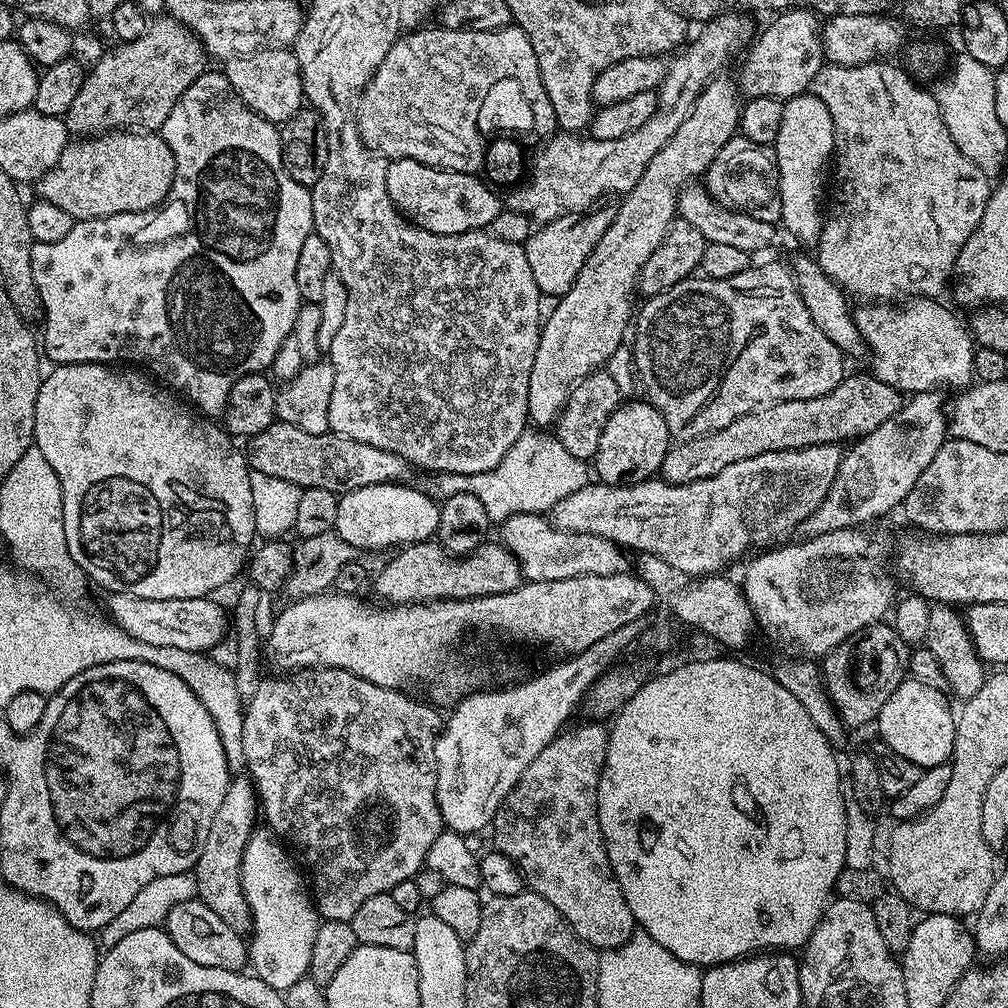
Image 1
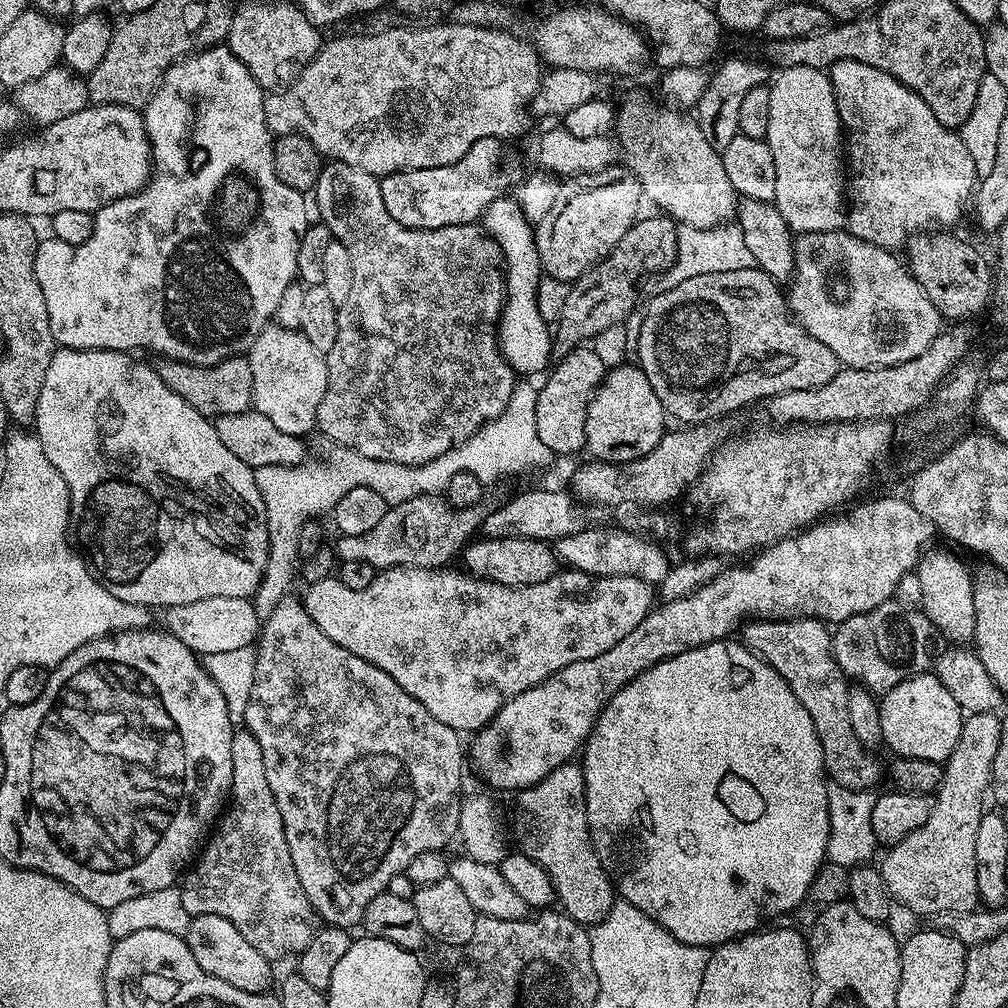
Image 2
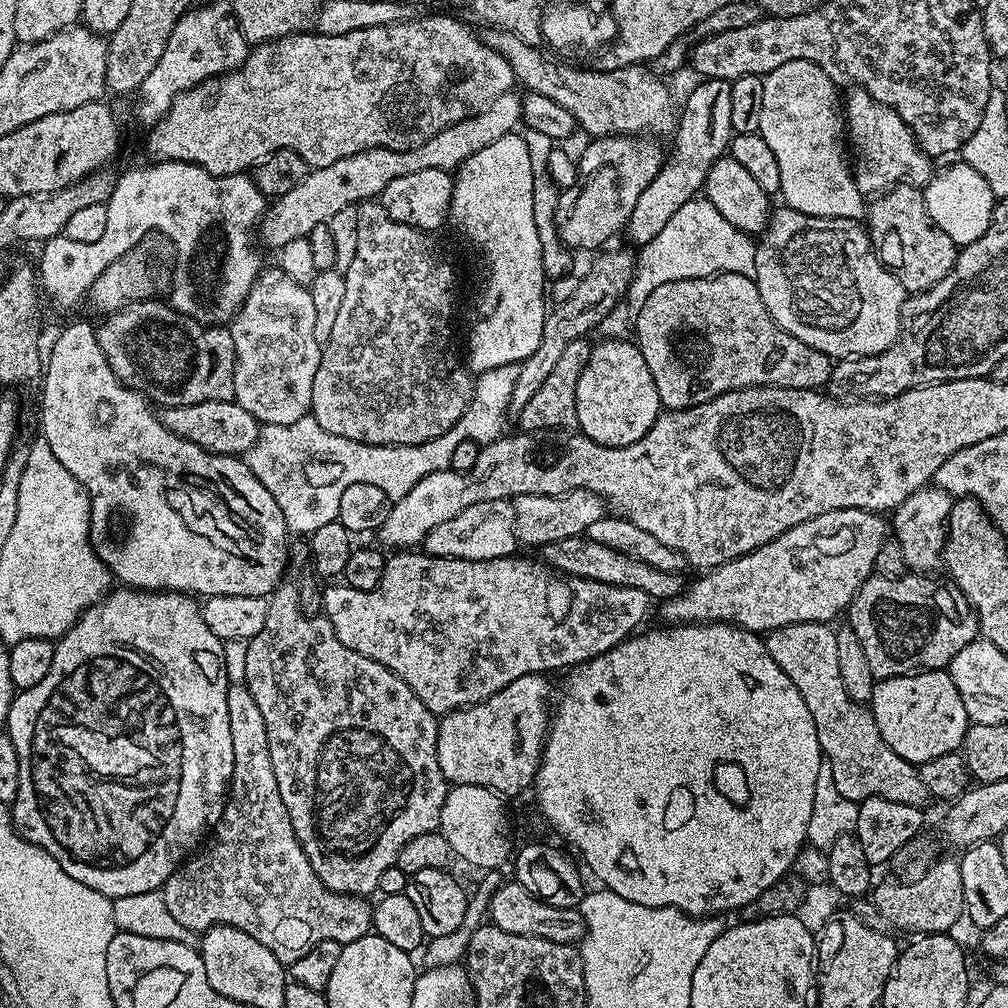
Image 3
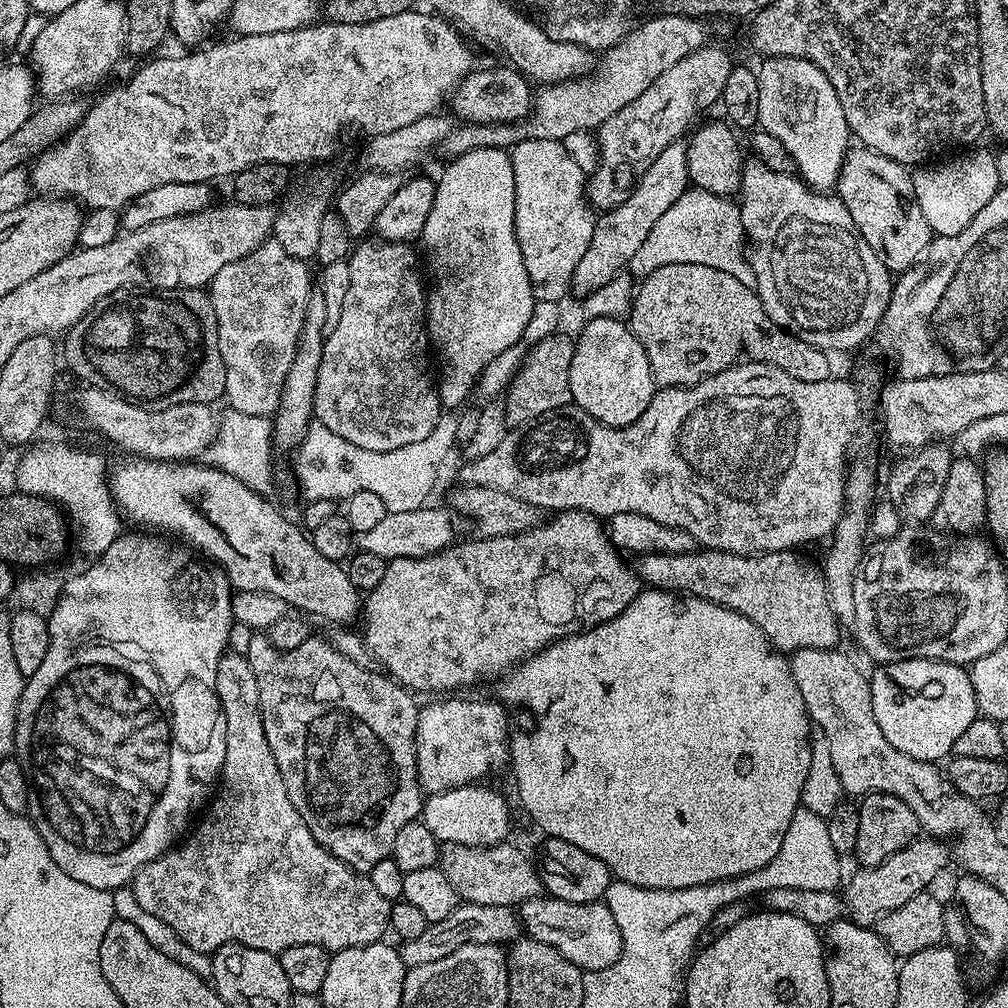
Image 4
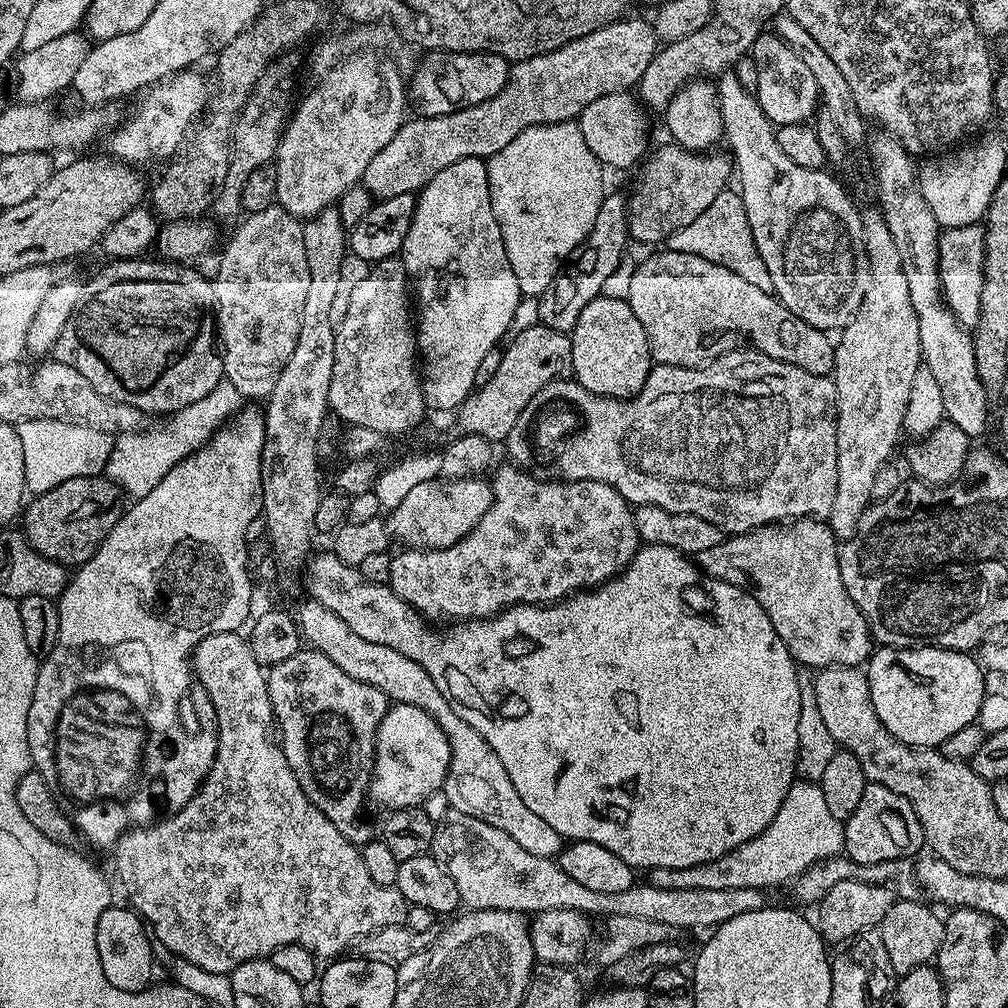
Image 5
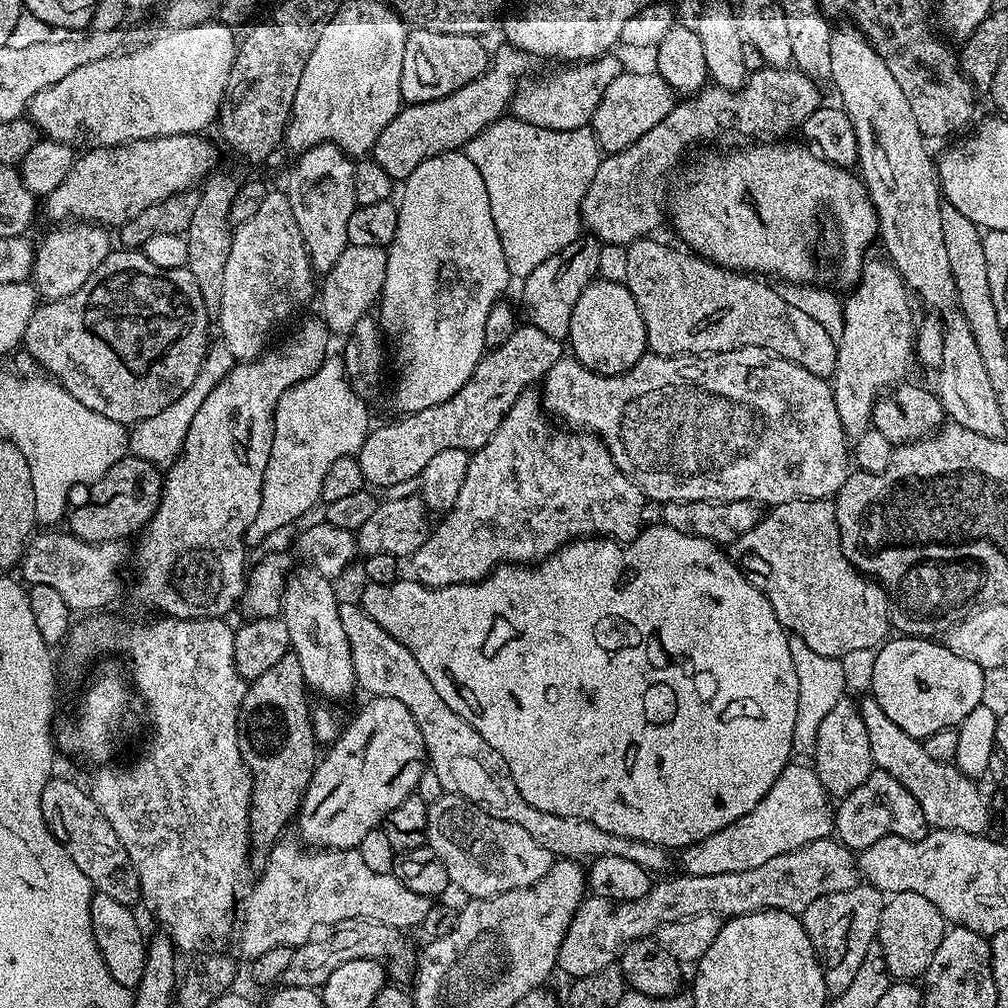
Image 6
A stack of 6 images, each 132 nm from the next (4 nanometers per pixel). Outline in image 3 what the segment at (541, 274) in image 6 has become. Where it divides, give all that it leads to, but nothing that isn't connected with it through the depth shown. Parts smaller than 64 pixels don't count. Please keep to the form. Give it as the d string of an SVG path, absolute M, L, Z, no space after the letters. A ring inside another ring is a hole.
M704 78L696 89L687 93L684 100L684 109L681 107L676 121L676 131L671 137L672 140L672 160L665 159L660 165L658 174L646 190L642 190L642 195L638 197L638 202L634 205L634 212L630 214L626 225L626 236L633 240L636 246L644 245L657 237L661 233L666 222L670 221L675 213L686 202L697 199L698 193L704 187L704 179L710 170L710 166L729 151L730 141L734 135L731 126L731 83L727 80L710 80Z

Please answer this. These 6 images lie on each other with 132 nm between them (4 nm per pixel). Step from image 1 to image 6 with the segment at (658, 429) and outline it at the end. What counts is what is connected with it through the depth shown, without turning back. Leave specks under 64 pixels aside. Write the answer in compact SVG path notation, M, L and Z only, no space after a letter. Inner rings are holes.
M599 278L588 284L578 302L574 302L567 343L571 355L582 362L582 366L603 376L621 376L634 367L649 351L649 346L646 322L642 322L638 302L634 302L634 294L630 294L627 284Z

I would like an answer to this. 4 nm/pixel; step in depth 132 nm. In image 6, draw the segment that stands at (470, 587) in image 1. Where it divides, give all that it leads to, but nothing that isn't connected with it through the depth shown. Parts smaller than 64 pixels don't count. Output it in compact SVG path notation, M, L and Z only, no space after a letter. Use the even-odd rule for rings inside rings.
M831 499L827 500L791 500L785 504L777 504L769 507L767 511L761 515L753 528L746 530L746 534L736 537L731 544L727 545L726 551L728 557L732 559L742 570L742 574L749 580L758 591L764 593L764 597L770 602L770 606L774 610L774 614L778 618L778 622L783 626L784 631L802 638L807 646L810 646L817 654L830 657L847 658L851 652L864 652L875 650L889 639L890 636L890 597L888 591L884 589L884 585L873 580L871 576L864 575L863 572L857 570L852 563L846 558L846 554L840 545L840 531L838 530L838 522L836 521L836 505Z

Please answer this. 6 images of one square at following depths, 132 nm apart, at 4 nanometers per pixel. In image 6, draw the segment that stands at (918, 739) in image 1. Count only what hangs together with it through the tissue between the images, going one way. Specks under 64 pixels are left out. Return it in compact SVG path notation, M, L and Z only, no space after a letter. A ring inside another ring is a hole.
M903 634L895 638L875 649L872 660L870 695L882 706L886 718L917 738L960 725L981 703L985 669L935 639Z

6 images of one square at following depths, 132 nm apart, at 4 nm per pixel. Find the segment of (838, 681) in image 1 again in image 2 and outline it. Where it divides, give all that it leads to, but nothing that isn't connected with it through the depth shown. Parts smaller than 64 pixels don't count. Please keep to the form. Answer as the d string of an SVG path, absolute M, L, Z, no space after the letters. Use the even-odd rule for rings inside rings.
M889 602L835 625L832 632L832 656L845 676L859 682L873 694L883 694L898 682L902 682L910 676L927 673L933 667L932 639L937 639L937 636L936 629L933 628L923 611L909 610L900 604Z

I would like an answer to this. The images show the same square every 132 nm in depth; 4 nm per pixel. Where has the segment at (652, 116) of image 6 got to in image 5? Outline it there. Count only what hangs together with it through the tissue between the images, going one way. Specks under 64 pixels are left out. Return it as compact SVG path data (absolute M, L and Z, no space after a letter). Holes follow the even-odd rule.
M623 91L590 102L589 106L577 117L577 124L582 130L582 138L590 152L599 159L601 165L609 169L632 167L643 159L646 144L646 118L636 112L638 102L633 93ZM644 152L644 153L643 153Z

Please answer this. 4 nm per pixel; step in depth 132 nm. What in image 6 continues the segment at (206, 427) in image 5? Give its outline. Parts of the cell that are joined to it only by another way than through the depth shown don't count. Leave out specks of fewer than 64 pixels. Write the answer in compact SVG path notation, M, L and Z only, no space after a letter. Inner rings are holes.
M213 339L208 345L208 353L202 362L202 370L198 370L198 378L194 378L194 386L190 386L190 390L182 394L182 398L170 402L166 410L154 414L154 418L139 420L137 424L131 425L128 438L131 455L157 466L171 465L182 450L186 430L190 430L190 422L194 422L194 414L198 414L198 406L202 406L202 402L206 402L206 394L210 394L210 390L214 390L214 386L218 386L218 382L228 376L233 363L230 346L226 346L224 340Z

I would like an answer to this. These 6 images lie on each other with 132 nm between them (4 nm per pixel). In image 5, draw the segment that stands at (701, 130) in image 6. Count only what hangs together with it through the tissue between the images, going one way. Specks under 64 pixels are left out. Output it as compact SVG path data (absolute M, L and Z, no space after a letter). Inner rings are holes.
M668 142L668 145L665 146L665 148L660 148L657 150L656 153L653 154L652 157L649 155L647 159L643 161L642 167L644 166L644 169L640 172L640 177L636 180L636 189L632 192L632 197L629 195L627 197L626 203L628 206L628 231L630 233L631 239L633 241L636 240L640 244L656 244L652 246L660 246L663 245L665 242L670 239L672 235L675 234L676 231L682 230L684 226L687 226L690 224L690 222L694 221L694 218L698 218L700 214L708 206L710 206L710 202L714 200L714 198L718 197L718 194L722 194L724 189L727 189L729 187L730 182L728 182L728 179L731 181L734 176L734 165L732 163L731 155L723 154L724 156L712 156L716 154L705 154L703 152L687 152L684 148L680 147L679 144L675 142Z

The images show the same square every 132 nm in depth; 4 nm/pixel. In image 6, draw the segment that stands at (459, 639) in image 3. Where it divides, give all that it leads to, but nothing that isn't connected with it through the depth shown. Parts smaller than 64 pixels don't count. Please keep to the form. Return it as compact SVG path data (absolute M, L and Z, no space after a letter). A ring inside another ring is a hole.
M529 390L523 392L510 406L510 410L490 439L486 446L475 449L470 455L470 466L466 466L466 482L462 482L462 490L458 493L458 498L450 511L443 513L440 525L433 527L429 531L426 542L418 546L418 550L410 558L412 564L411 575L419 580L427 588L441 588L442 586L454 586L455 584L474 584L491 574L493 568L499 568L502 564L531 564L545 560L550 554L554 554L571 540L588 538L595 534L600 538L618 540L622 544L629 544L642 530L644 520L644 504L646 497L644 491L630 479L624 471L614 462L610 450L600 441L600 437L593 436L587 430L568 430L572 432L563 432L560 428L555 428L551 424L549 413L545 412L544 406L539 395L535 391Z

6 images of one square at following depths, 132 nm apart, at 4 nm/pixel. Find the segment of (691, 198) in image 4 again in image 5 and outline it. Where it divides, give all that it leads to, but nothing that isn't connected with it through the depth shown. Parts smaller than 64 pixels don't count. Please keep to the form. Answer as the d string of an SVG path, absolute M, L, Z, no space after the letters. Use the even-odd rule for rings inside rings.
M727 188L710 202L694 221L678 230L666 242L667 249L678 253L695 254L706 261L716 262L734 274L741 275L746 282L753 283L758 290L772 292L770 274L761 255L754 246L753 232L746 218L745 204L737 191Z

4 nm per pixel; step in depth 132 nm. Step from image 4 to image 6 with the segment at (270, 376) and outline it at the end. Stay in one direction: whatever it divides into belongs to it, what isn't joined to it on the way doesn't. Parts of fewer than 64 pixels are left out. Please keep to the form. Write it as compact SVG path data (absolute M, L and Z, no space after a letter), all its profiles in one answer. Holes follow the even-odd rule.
M269 190L262 198L262 206L246 222L242 222L233 231L230 258L226 258L226 279L222 282L222 302L218 309L220 315L219 339L230 346L230 354L240 362L256 359L269 347L268 339L272 331L283 320L288 320L303 304L313 303L318 288L314 283L312 264L308 260L308 251L302 242L298 222L294 222L294 210L290 210L287 191Z

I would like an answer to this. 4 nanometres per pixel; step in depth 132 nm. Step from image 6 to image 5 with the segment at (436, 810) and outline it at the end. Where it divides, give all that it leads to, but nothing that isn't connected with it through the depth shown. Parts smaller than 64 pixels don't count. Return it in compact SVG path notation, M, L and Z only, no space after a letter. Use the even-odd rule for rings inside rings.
M449 810L436 826L436 837L432 843L434 855L443 864L444 869L454 878L458 885L461 905L468 910L510 910L521 914L535 914L546 910L574 910L583 912L589 918L607 918L610 916L633 916L634 918L650 918L654 922L662 922L668 928L708 928L715 930L720 924L730 922L730 918L738 918L738 914L750 914L754 910L765 907L765 893L759 888L670 888L661 886L654 888L650 884L633 886L626 890L618 890L618 894L598 894L598 890L589 890L581 886L561 870L559 863L552 858L538 858L534 854L522 850L510 834L498 830L498 826L490 826L490 822L482 822L482 818L470 818L470 814L462 814Z

